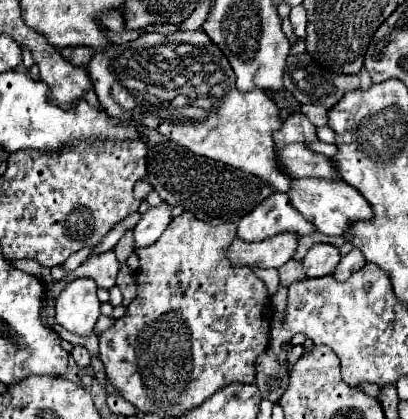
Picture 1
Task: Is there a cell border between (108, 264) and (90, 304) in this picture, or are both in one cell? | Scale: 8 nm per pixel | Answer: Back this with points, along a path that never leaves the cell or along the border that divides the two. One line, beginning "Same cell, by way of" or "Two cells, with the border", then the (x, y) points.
Two cells, with the border (55, 300), (58, 298), (60, 293), (67, 287), (67, 285), (74, 281), (74, 279), (93, 279), (93, 282), (96, 282), (96, 285), (99, 288)

